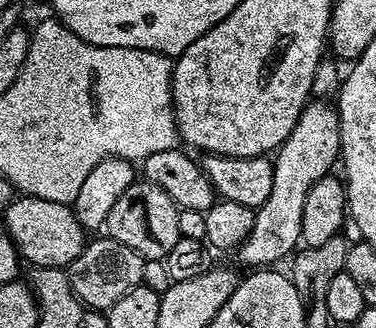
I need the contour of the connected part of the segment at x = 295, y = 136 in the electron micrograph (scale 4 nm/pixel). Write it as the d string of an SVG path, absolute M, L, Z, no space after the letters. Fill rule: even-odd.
M309 100L304 106L298 115L298 123L294 123L294 131L290 131L284 144L274 154L274 187L270 187L270 199L256 210L254 227L238 250L241 263L252 265L248 267L275 266L275 261L282 260L284 256L287 258L301 244L302 207L306 207L306 195L310 195L310 187L314 187L318 179L329 176L340 161L340 115L337 106L316 100Z

